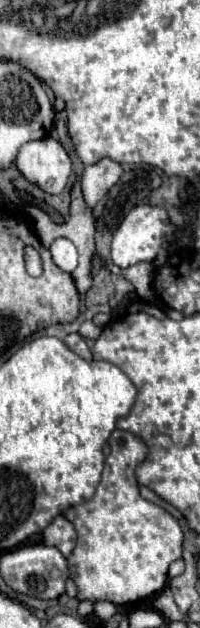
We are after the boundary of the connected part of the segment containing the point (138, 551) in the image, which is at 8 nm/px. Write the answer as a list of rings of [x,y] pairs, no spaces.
[[[115,429],[109,437],[111,453],[105,459],[105,469],[101,483],[97,485],[97,491],[93,499],[75,505],[67,509],[63,515],[75,525],[77,529],[77,547],[69,555],[69,569],[71,579],[77,585],[77,599],[83,601],[111,601],[115,605],[127,605],[135,603],[139,599],[145,599],[157,591],[161,591],[167,583],[167,567],[169,563],[177,561],[181,557],[181,545],[183,545],[183,531],[179,523],[161,507],[145,501],[139,495],[137,479],[135,479],[135,467],[145,459],[147,447],[145,443],[131,435],[129,431]]]

